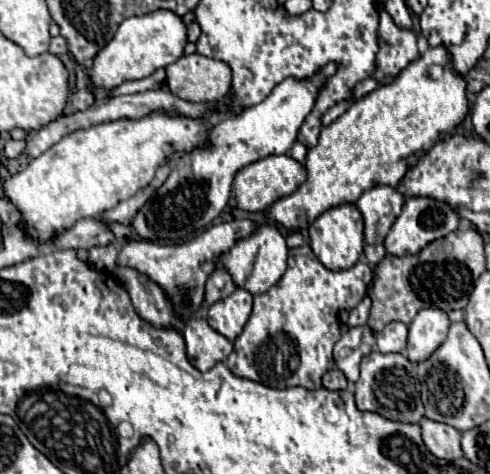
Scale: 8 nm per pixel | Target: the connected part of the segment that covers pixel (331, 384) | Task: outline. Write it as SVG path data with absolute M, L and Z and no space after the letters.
M333 368L323 376L323 386L327 390L345 390L349 384L347 384L347 378L341 374L341 370Z

